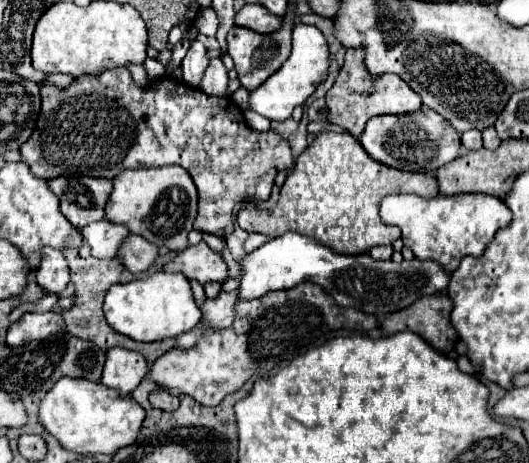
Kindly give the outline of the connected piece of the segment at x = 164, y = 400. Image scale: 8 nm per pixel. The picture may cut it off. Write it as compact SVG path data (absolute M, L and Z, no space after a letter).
M156 389L150 393L150 405L162 411L176 411L180 405L180 399L166 389Z

